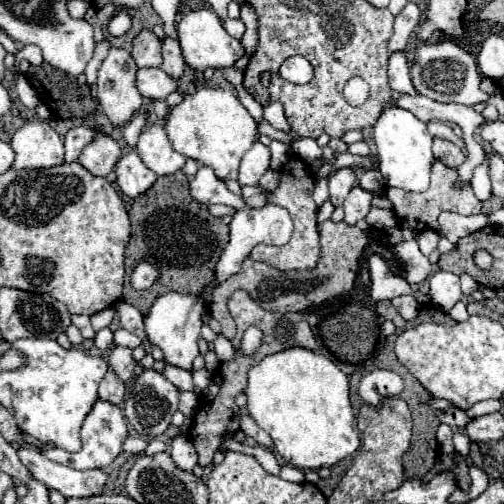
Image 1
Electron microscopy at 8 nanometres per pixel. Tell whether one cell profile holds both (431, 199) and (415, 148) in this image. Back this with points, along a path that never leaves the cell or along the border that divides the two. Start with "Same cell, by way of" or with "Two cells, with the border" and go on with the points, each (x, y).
Two cells, with the border (385, 188), (394, 187), (410, 192), (423, 192), (427, 190), (430, 185), (433, 163), (436, 160)

